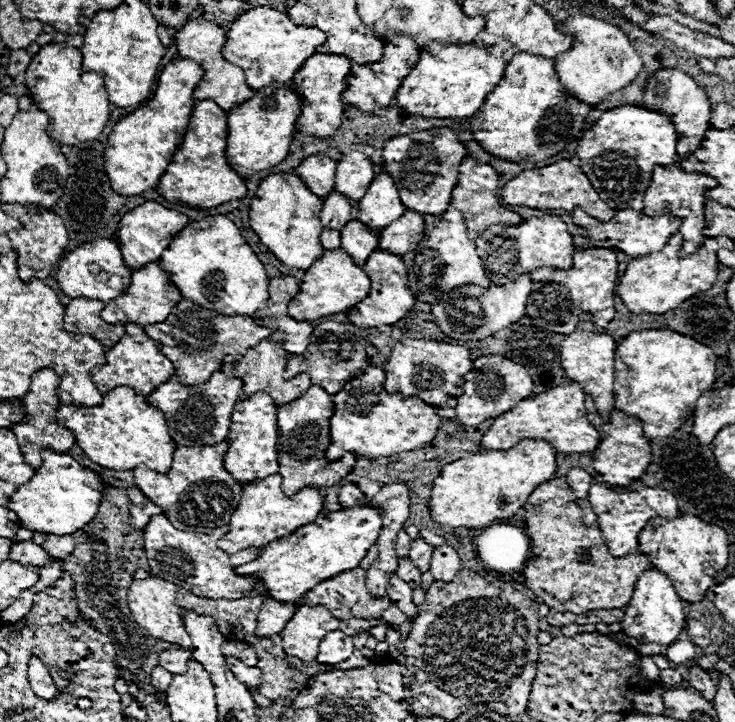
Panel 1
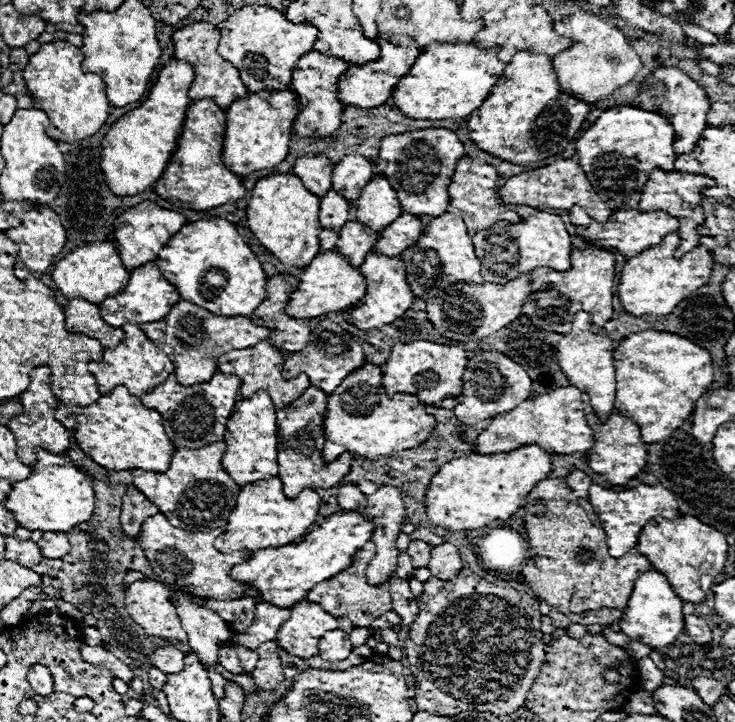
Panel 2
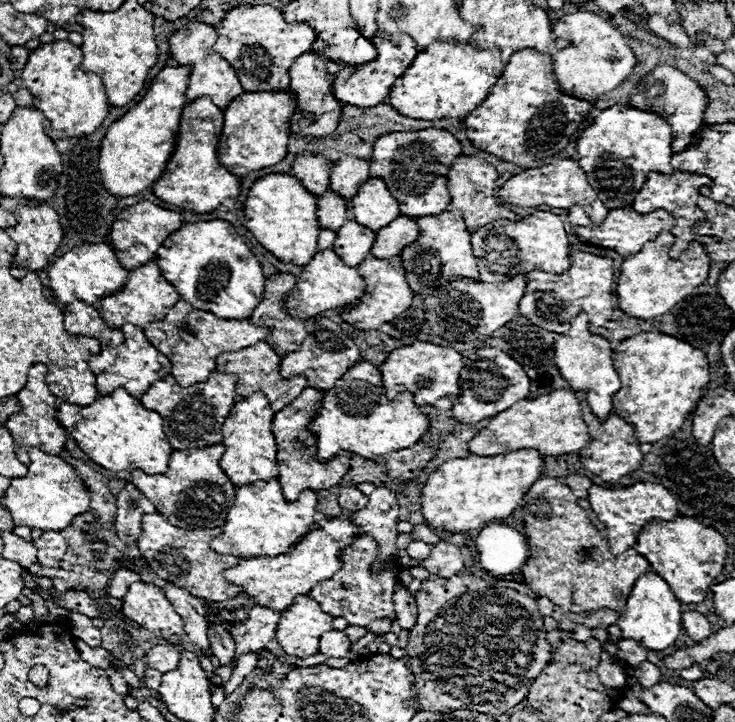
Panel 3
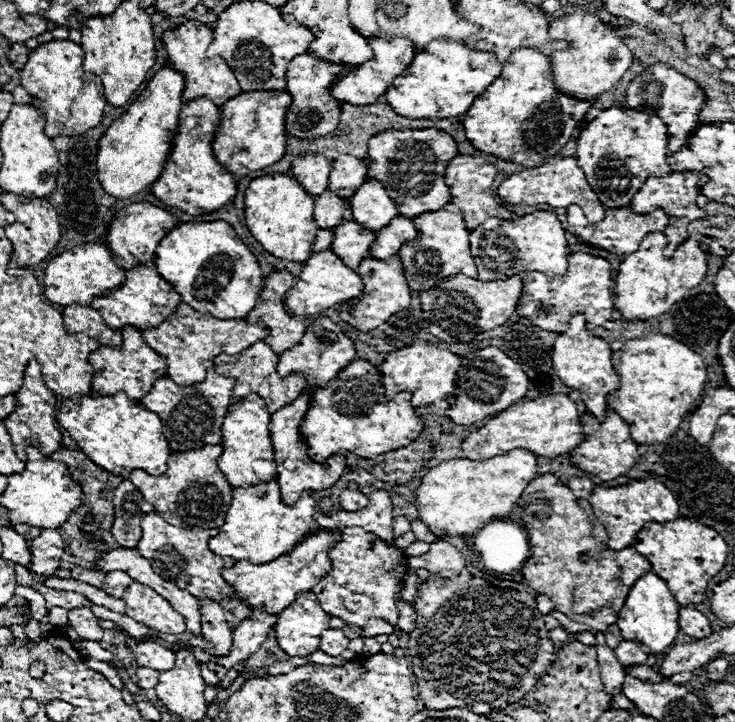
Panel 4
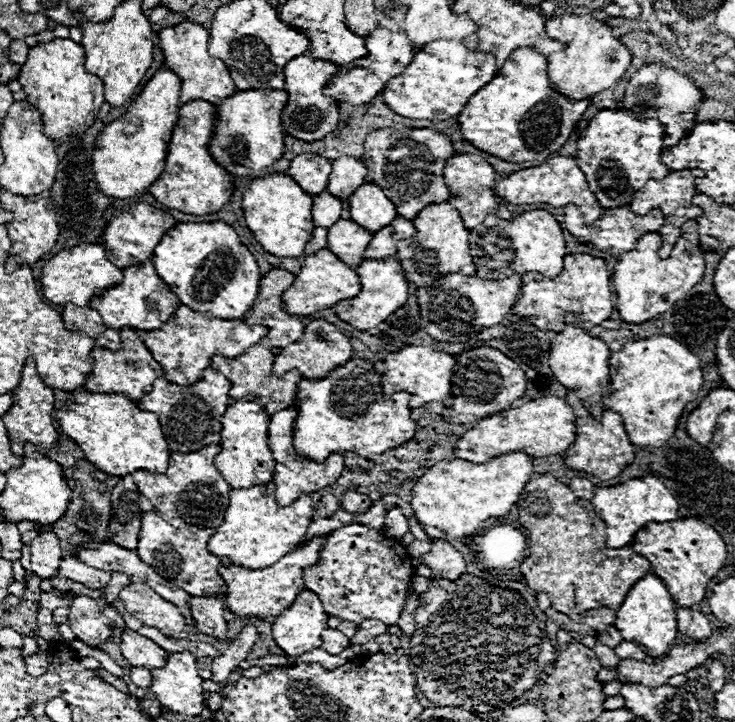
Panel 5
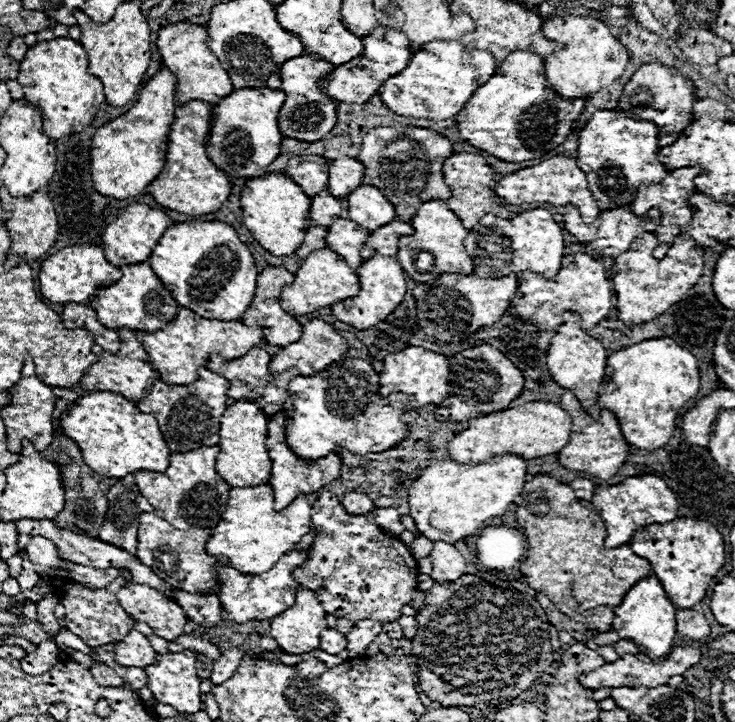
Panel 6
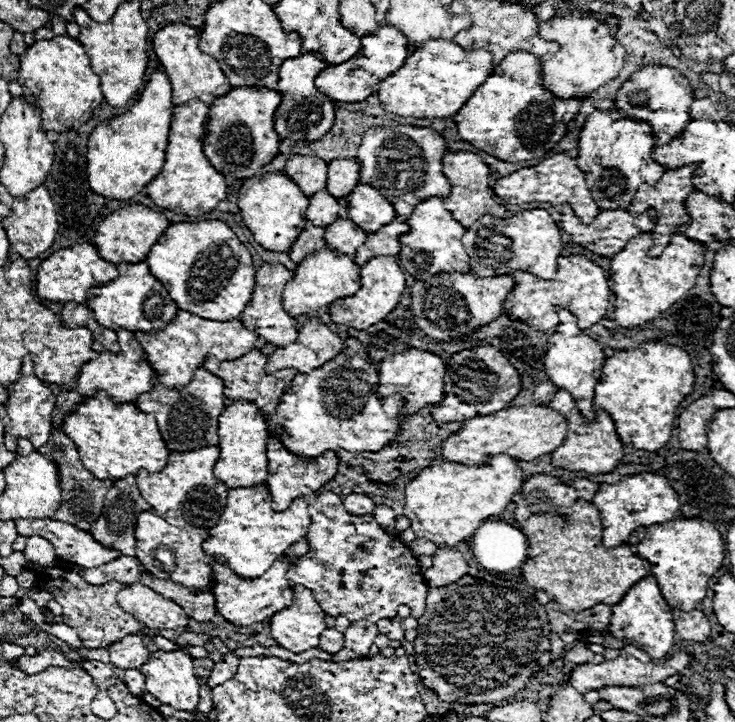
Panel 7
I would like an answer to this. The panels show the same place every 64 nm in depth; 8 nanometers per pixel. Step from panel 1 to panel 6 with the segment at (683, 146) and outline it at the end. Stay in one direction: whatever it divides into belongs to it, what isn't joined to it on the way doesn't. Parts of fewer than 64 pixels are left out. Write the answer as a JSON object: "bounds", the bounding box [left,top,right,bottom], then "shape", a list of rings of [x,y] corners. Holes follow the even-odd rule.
{"bounds":[618,64,696,146],"shape":[[[646,64],[640,70],[636,70],[630,82],[624,86],[622,96],[618,100],[618,108],[624,112],[626,110],[632,112],[638,120],[654,122],[660,130],[658,142],[666,146],[666,144],[674,144],[680,132],[684,132],[684,128],[688,128],[688,124],[692,122],[690,110],[694,102],[696,102],[696,92],[694,92],[692,80],[684,78],[674,68],[668,68],[662,64]]]}

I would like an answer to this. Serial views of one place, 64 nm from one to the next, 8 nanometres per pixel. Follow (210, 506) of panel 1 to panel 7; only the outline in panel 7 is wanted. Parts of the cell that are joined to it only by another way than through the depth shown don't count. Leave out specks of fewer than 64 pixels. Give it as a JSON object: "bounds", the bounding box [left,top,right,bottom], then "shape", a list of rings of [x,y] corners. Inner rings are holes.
{"bounds":[136,448,228,528],"shape":[[[200,448],[196,452],[184,452],[184,454],[170,454],[170,460],[162,472],[150,474],[148,470],[140,470],[136,474],[138,488],[146,502],[152,506],[156,516],[168,520],[170,524],[182,526],[182,528],[212,528],[216,526],[220,512],[226,506],[226,494],[228,486],[220,482],[212,468],[218,460],[220,448]]]}

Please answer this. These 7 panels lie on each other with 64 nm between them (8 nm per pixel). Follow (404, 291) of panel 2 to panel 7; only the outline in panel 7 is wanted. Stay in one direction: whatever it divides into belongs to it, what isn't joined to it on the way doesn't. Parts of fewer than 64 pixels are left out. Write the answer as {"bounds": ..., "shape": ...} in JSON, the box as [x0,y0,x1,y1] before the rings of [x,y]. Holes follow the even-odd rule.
{"bounds":[330,256,406,330],"shape":[[[376,256],[376,258],[368,260],[368,264],[364,264],[360,268],[360,276],[362,276],[360,290],[354,296],[336,300],[330,306],[330,316],[336,324],[344,324],[344,326],[356,328],[356,330],[366,330],[366,328],[374,326],[376,322],[384,320],[396,308],[396,304],[406,288],[406,280],[404,280],[402,268],[390,256]]]}

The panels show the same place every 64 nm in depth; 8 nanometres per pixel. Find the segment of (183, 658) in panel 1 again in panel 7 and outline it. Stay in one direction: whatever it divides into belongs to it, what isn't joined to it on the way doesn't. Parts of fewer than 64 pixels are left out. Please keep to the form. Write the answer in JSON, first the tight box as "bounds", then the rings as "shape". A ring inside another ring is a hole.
{"bounds":[110,634,150,668],"shape":[[[128,634],[122,640],[114,642],[110,648],[110,662],[116,668],[140,668],[144,660],[148,660],[150,650],[144,646],[142,638],[138,634]]]}

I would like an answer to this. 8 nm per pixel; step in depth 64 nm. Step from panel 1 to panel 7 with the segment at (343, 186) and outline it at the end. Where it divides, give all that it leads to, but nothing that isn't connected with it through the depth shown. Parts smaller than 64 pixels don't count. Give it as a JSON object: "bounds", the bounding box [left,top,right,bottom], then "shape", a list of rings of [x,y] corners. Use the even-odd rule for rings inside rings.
{"bounds":[326,158,360,198],"shape":[[[336,158],[328,162],[328,184],[326,190],[334,198],[346,198],[358,184],[360,166],[356,160],[348,158]]]}

